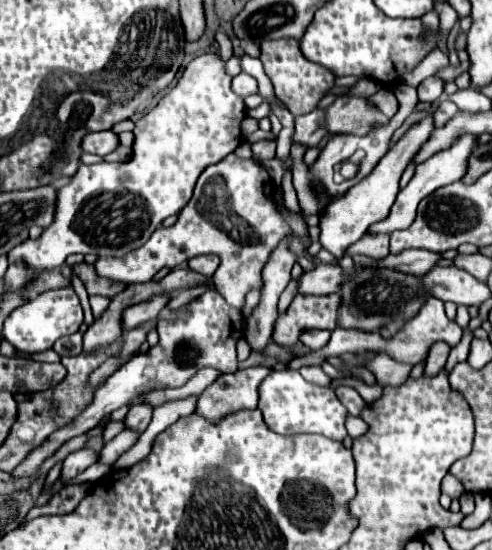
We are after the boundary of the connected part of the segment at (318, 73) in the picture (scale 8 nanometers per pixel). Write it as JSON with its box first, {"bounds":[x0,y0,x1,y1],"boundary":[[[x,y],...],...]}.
{"bounds":[260,39,336,117],"boundary":[[[276,39],[262,43],[260,61],[264,63],[264,71],[274,85],[278,101],[282,101],[294,117],[306,115],[312,109],[316,109],[320,99],[334,87],[336,75],[332,75],[332,71],[328,71],[326,67],[304,59],[304,55],[300,55],[300,41],[296,39]]]}

